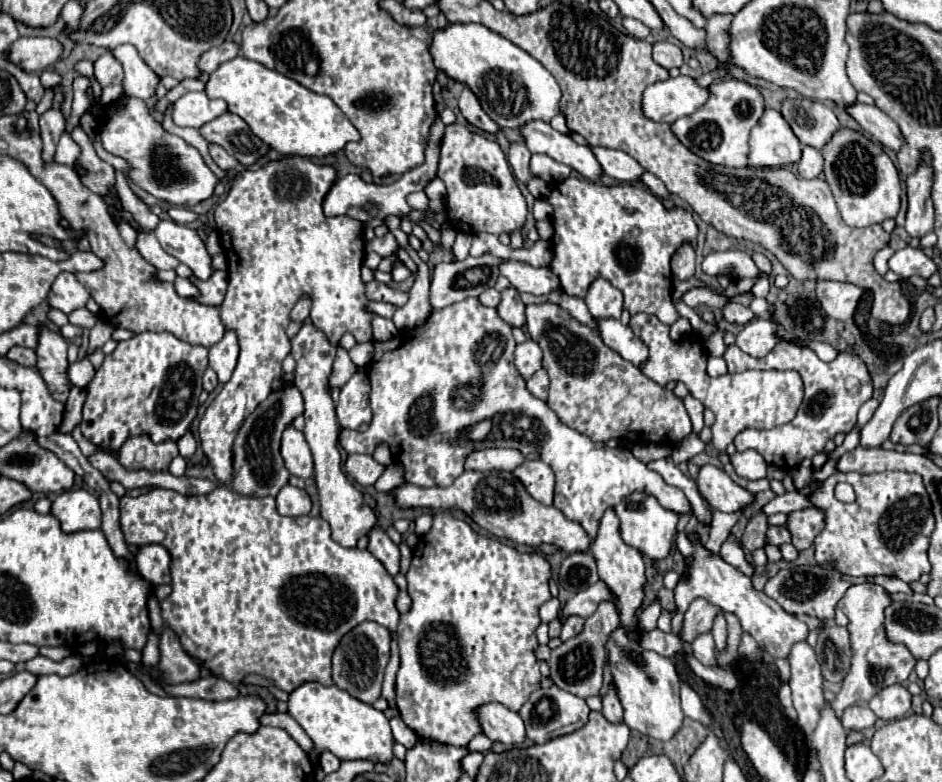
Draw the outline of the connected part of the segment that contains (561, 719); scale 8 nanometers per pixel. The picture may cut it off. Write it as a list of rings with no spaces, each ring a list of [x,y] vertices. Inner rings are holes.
[[[550,686],[550,688],[538,688],[530,694],[530,698],[526,700],[526,704],[518,710],[524,726],[526,726],[526,736],[534,742],[534,744],[544,744],[546,740],[570,734],[578,728],[582,728],[588,720],[588,712],[590,708],[586,706],[586,702],[566,690],[560,690],[558,686]]]

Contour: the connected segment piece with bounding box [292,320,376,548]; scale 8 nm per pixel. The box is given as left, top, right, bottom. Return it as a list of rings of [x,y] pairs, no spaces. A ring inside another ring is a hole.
[[[304,322],[296,338],[292,340],[292,356],[296,360],[296,370],[294,370],[294,386],[302,392],[304,398],[304,436],[306,442],[312,450],[314,456],[314,478],[318,484],[318,496],[320,496],[320,516],[330,524],[332,528],[332,538],[348,548],[354,548],[358,538],[368,534],[370,528],[376,524],[376,516],[372,508],[364,502],[360,490],[354,488],[352,482],[348,482],[342,462],[340,462],[340,452],[338,452],[338,420],[334,412],[334,402],[328,390],[328,376],[332,370],[332,362],[336,358],[336,348],[330,346],[330,342],[322,336],[318,328],[314,328],[312,322]]]

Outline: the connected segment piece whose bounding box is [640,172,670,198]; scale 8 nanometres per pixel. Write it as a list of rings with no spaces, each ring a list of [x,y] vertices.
[[[644,172],[642,176],[640,176],[640,180],[650,188],[650,192],[654,192],[658,198],[668,198],[670,194],[668,194],[668,190],[666,190],[666,186],[662,184],[662,180],[660,178],[656,178],[652,172]]]

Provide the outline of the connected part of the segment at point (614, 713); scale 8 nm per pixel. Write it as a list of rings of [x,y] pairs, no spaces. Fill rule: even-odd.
[[[610,686],[610,692],[602,698],[602,714],[608,722],[612,724],[620,724],[622,722],[622,708],[620,708],[620,702],[618,702],[618,696],[614,696],[614,688]]]

